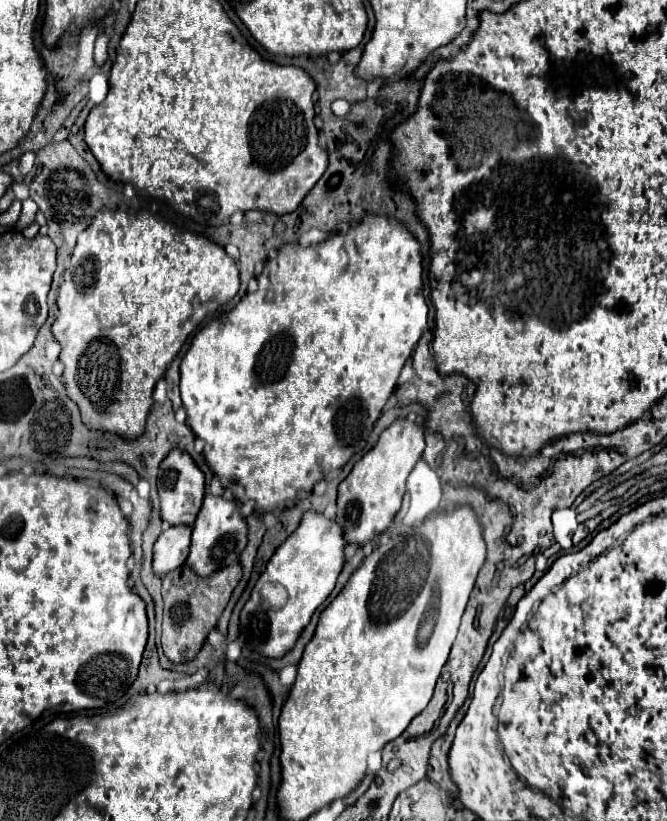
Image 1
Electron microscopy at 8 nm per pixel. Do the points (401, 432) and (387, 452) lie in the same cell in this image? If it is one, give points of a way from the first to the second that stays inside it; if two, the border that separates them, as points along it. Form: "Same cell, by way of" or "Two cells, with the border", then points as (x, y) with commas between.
Same cell, by way of (399, 444)

